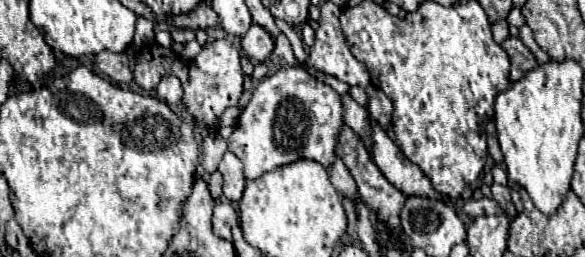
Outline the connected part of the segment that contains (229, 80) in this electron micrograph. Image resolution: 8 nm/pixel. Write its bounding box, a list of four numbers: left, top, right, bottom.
[183,40,243,126]

